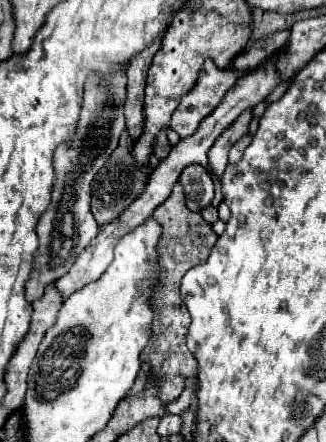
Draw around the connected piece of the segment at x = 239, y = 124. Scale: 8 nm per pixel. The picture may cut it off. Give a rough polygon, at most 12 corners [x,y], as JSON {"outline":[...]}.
{"outline":[[241,112],[209,150],[209,166],[221,176],[227,152],[247,134],[253,112]]}

